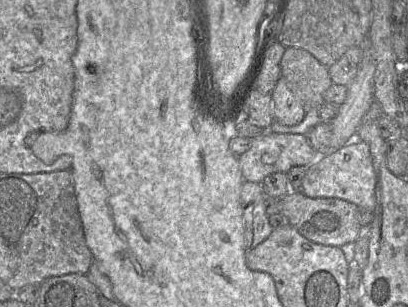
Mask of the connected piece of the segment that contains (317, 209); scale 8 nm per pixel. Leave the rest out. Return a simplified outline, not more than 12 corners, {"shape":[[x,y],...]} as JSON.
{"shape":[[301,191],[281,214],[302,236],[341,247],[363,231],[359,207]]}

